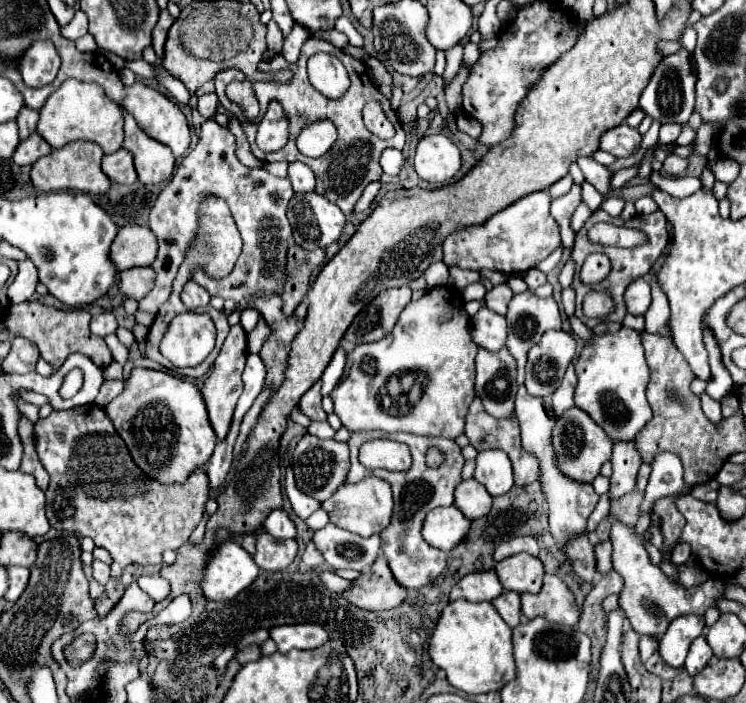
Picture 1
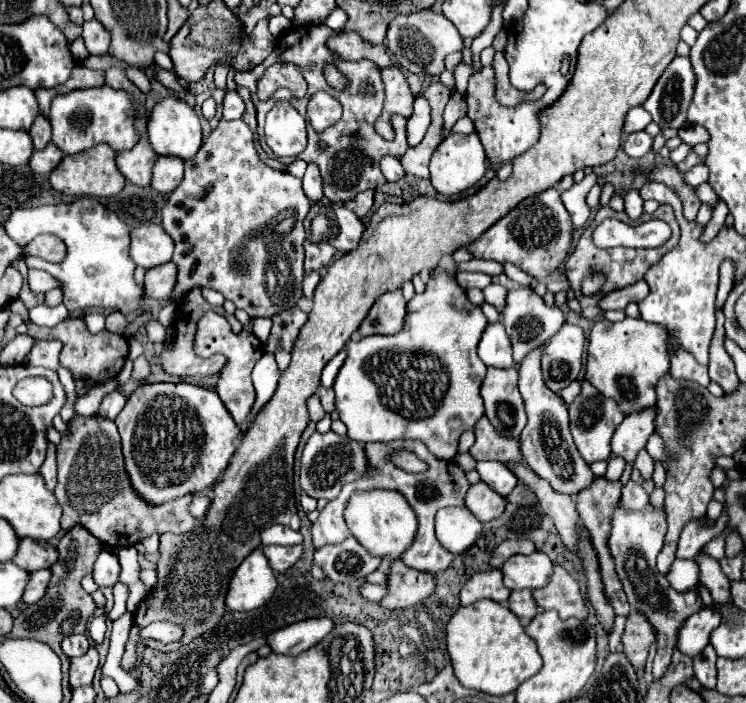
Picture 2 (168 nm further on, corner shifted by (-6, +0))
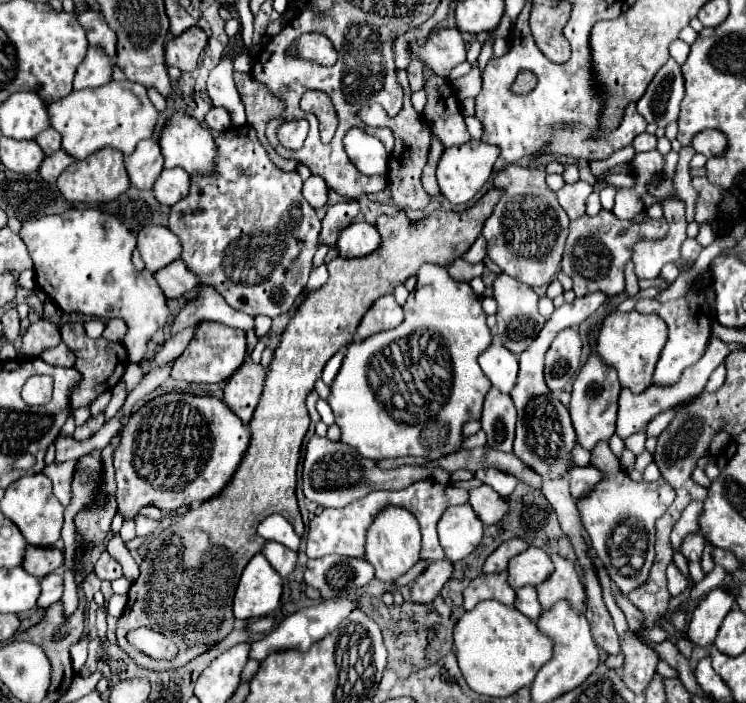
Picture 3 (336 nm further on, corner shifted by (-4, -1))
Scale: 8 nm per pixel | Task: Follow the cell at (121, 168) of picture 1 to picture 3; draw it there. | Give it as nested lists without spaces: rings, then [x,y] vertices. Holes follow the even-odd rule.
[[[152,138],[138,142],[136,150],[124,158],[124,164],[132,186],[150,190],[164,168],[164,158],[160,154],[158,142]]]

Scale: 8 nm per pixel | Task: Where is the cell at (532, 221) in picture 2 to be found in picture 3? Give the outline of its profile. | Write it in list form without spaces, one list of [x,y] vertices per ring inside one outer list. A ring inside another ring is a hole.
[[[518,164],[500,170],[494,176],[494,186],[502,188],[504,196],[496,204],[494,214],[484,222],[482,230],[482,236],[488,242],[488,258],[506,274],[528,286],[548,284],[556,276],[570,224],[564,208],[558,204],[556,192],[548,188],[544,176],[546,174],[538,168],[524,168]]]

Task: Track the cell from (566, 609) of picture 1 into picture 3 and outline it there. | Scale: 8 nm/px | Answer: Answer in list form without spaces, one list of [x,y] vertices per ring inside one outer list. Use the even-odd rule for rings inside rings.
[[[558,554],[552,556],[552,562],[554,562],[552,576],[536,588],[542,610],[550,610],[558,600],[568,600],[574,606],[574,610],[584,612],[586,594],[584,594],[584,586],[580,582],[580,578],[574,570],[574,564]]]

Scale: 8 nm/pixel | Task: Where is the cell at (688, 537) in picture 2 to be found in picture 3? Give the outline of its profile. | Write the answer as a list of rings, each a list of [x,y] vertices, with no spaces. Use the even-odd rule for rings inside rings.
[[[694,500],[682,512],[680,520],[676,522],[676,526],[672,530],[672,548],[674,548],[674,552],[680,552],[682,538],[686,538],[686,534],[698,532],[698,514],[702,514],[702,506],[704,504],[700,500]]]

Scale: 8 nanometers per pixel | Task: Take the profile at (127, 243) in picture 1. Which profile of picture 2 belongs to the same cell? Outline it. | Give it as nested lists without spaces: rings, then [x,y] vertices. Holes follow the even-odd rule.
[[[142,225],[132,229],[132,245],[130,257],[136,265],[144,269],[152,269],[164,265],[172,259],[174,241],[168,237],[162,225]]]

